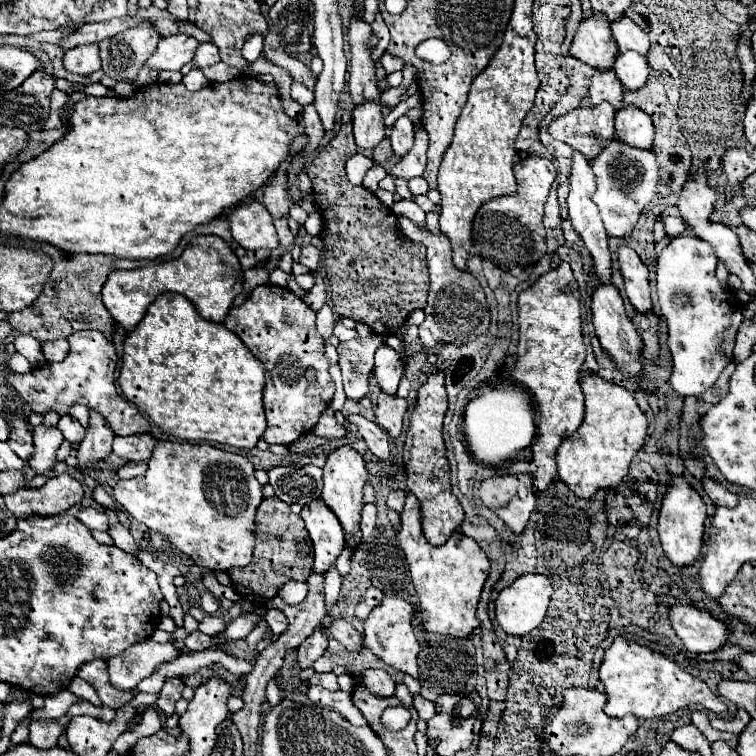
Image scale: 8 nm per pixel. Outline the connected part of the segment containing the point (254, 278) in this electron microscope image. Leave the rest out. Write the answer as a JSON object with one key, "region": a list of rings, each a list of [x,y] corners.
{"region":[[[255,266],[253,270],[245,270],[245,280],[243,280],[243,288],[245,292],[251,292],[253,288],[267,284],[269,282],[269,272],[265,270],[265,266]]]}

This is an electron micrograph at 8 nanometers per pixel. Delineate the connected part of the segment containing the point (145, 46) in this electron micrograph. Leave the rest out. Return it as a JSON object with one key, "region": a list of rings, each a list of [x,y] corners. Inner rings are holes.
{"region":[[[143,20],[139,26],[113,38],[105,38],[99,42],[101,70],[115,82],[133,80],[145,60],[155,52],[159,38],[161,36],[151,26],[151,20]]]}

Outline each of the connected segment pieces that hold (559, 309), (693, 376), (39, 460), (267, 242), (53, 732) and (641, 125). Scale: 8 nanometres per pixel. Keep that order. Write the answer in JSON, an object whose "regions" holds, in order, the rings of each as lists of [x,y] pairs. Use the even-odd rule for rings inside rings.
{"regions":[[[[567,262],[559,268],[543,274],[531,288],[519,294],[519,350],[513,380],[529,390],[537,404],[537,436],[531,446],[537,472],[533,484],[537,490],[549,488],[555,480],[557,464],[555,452],[559,444],[571,436],[585,414],[583,392],[579,388],[579,372],[585,362],[585,344],[581,334],[581,310],[579,310],[577,280]]],[[[685,232],[683,236],[677,236],[669,242],[669,246],[659,254],[657,260],[657,296],[661,304],[661,312],[669,326],[669,350],[673,354],[673,372],[671,372],[671,388],[677,390],[681,396],[699,396],[705,390],[709,390],[715,380],[719,378],[721,370],[733,360],[733,346],[735,346],[735,334],[739,330],[739,324],[743,320],[743,304],[737,300],[737,294],[723,284],[719,284],[715,276],[717,268],[717,256],[709,242],[693,236],[691,232]],[[677,292],[685,292],[689,296],[687,306],[675,306],[673,296]]],[[[37,426],[35,434],[33,434],[33,440],[35,440],[35,452],[31,454],[27,464],[35,474],[47,476],[47,472],[51,472],[55,468],[55,464],[57,464],[55,452],[63,442],[61,432],[57,428]]],[[[249,198],[245,204],[233,208],[227,218],[231,224],[233,238],[245,250],[257,250],[257,248],[275,250],[279,246],[273,218],[267,212],[267,208],[255,198]]],[[[31,720],[29,726],[29,744],[33,744],[35,748],[43,748],[49,750],[53,746],[57,746],[59,736],[65,732],[65,728],[61,724],[57,724],[55,720]]],[[[635,106],[621,108],[615,116],[615,138],[631,148],[651,150],[653,144],[653,120]]]]}

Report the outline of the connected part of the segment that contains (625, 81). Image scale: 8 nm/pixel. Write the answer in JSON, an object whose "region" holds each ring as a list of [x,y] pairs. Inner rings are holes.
{"region":[[[621,52],[613,64],[613,70],[625,90],[639,90],[649,76],[647,60],[637,52]]]}

